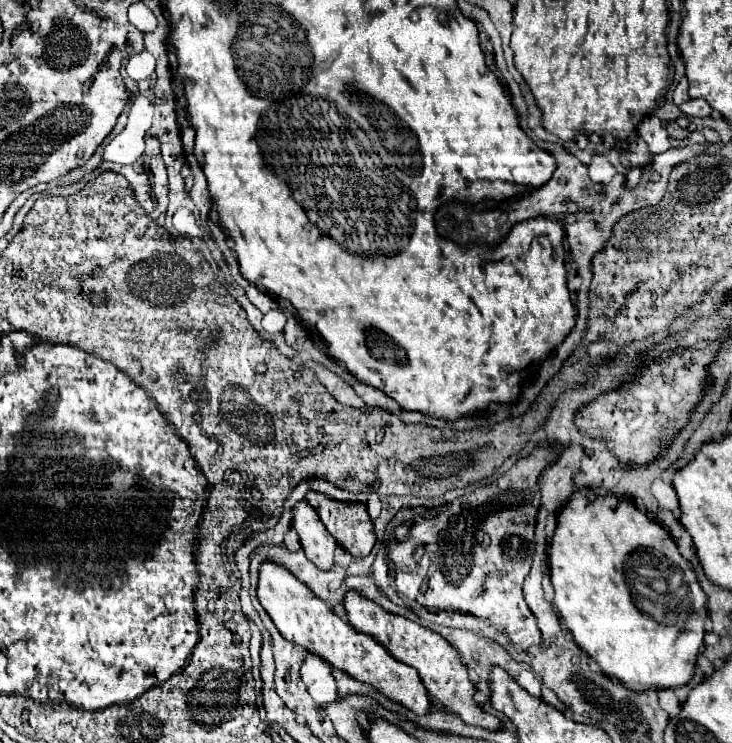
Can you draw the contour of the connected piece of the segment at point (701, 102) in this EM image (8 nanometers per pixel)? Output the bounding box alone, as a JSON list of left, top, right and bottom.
[680,99,712,117]

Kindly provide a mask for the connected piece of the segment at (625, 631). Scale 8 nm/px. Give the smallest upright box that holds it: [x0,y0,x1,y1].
[548,491,706,691]

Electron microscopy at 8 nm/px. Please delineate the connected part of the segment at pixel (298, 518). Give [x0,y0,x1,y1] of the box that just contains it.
[294,501,336,571]

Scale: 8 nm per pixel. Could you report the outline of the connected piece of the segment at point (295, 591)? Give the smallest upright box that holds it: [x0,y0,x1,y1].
[258,561,432,715]

